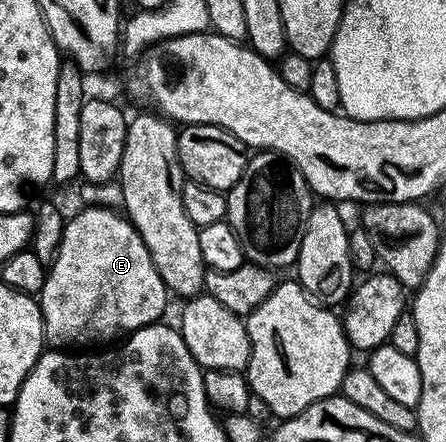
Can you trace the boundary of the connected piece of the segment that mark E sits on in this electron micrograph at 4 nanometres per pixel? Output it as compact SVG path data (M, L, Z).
M84 206L80 208L80 211L73 218L71 215L65 221L64 231L62 232L62 244L58 244L56 258L52 265L47 267L44 283L38 295L42 320L44 321L45 343L52 348L92 348L95 347L92 346L95 342L104 342L100 344L115 343L117 340L132 334L135 330L140 330L143 326L157 325L163 319L160 317L163 316L164 309L168 306L168 298L170 299L170 291L166 288L162 276L158 276L158 268L154 268L154 260L150 260L150 252L146 248L146 244L142 244L142 236L132 227L127 217L123 213L107 206Z

